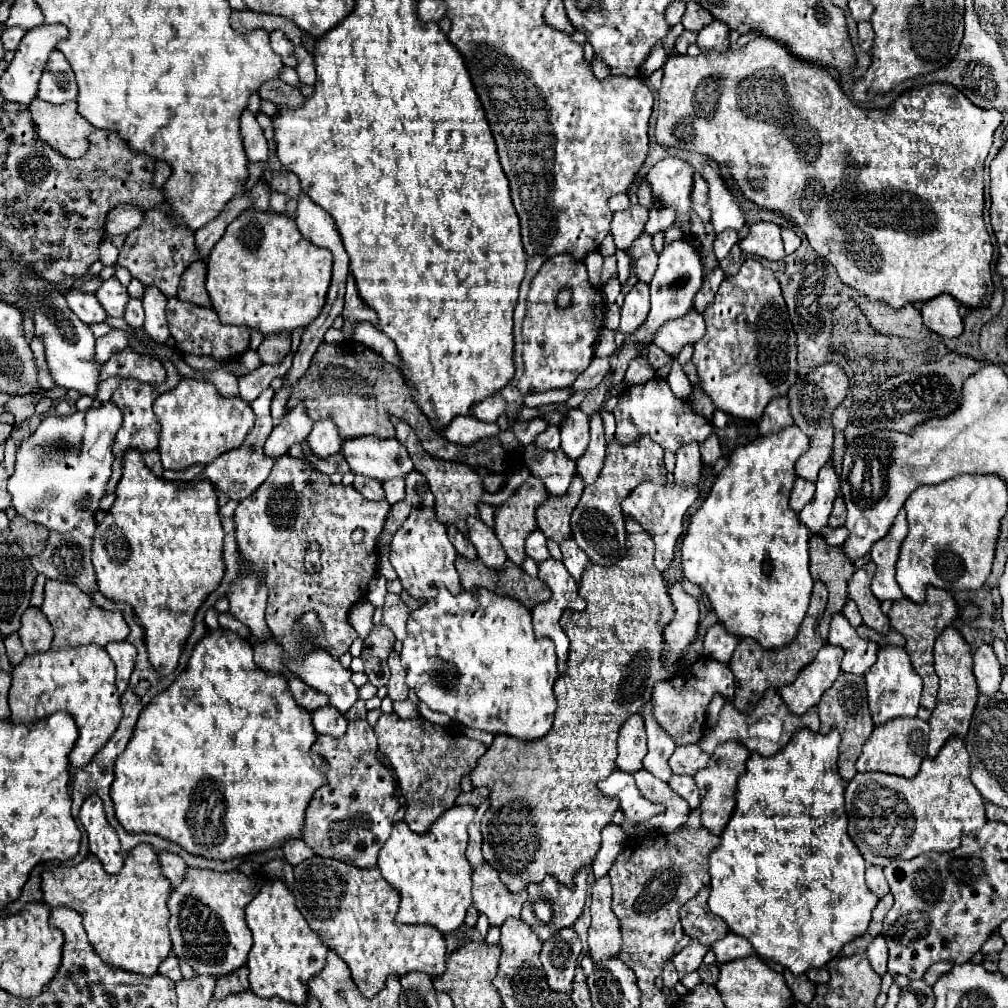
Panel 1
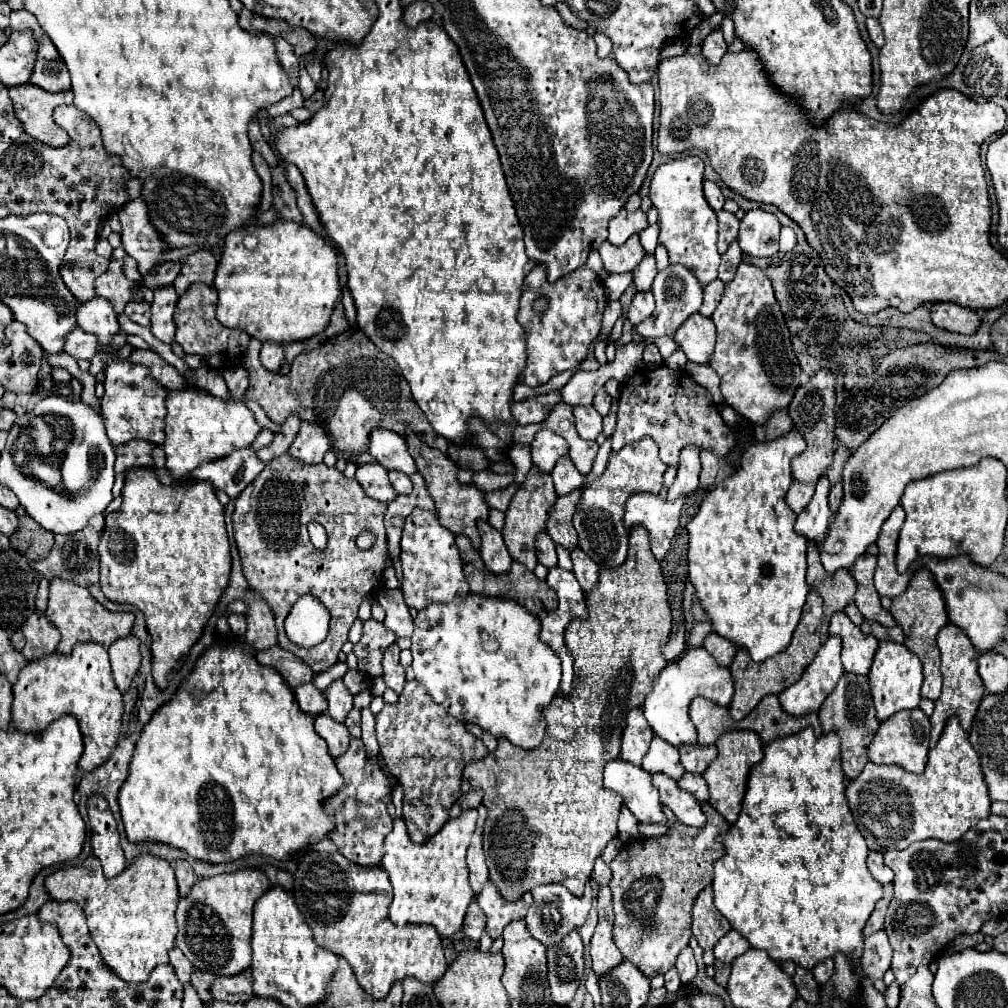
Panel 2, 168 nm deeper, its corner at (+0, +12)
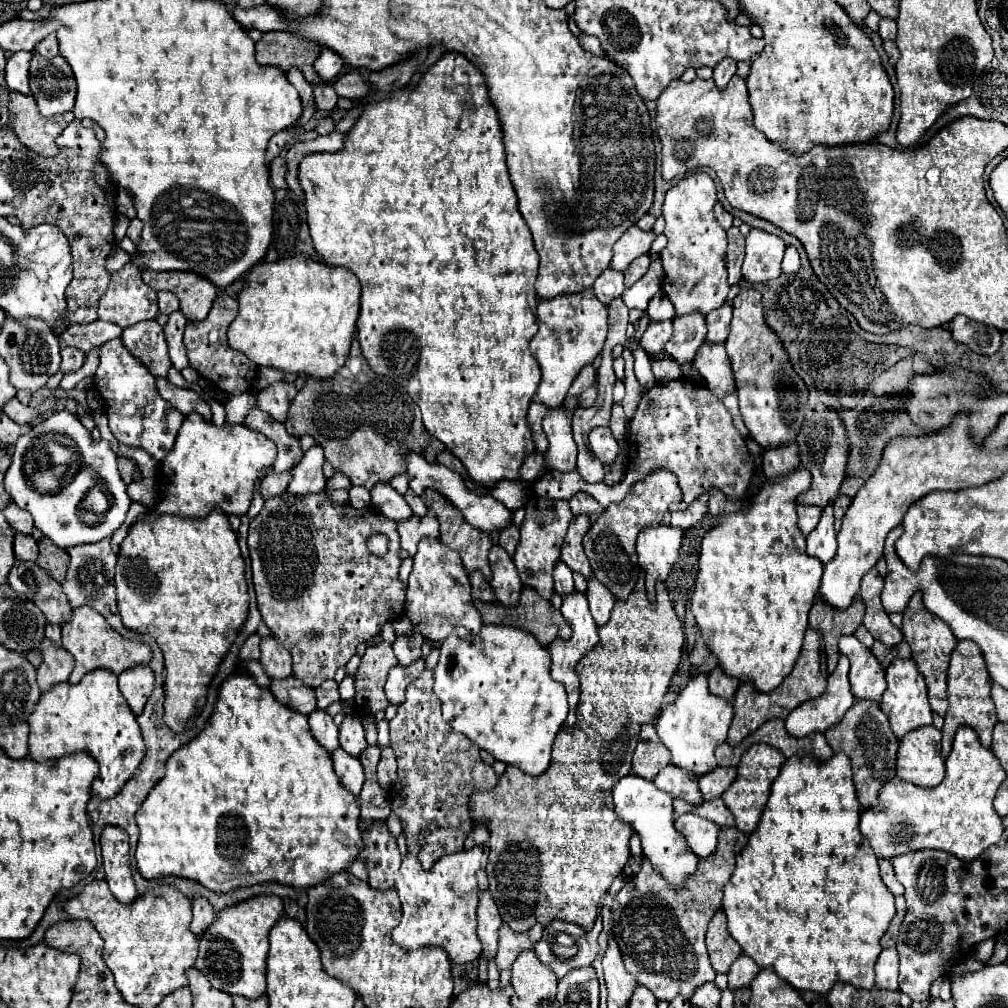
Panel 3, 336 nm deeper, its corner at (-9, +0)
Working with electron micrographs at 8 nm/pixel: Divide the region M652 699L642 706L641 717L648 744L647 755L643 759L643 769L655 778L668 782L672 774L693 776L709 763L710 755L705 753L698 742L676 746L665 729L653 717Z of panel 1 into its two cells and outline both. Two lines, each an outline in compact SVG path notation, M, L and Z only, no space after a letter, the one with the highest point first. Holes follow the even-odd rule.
M648 699L648 702L640 710L648 744L647 755L642 762L643 769L653 774L655 778L668 782L670 776L674 774L668 761L675 751L676 744L665 729L662 729L661 725L655 721L653 710L652 699Z
M698 742L676 746L669 758L669 766L677 775L693 776L709 763L710 755L705 753Z

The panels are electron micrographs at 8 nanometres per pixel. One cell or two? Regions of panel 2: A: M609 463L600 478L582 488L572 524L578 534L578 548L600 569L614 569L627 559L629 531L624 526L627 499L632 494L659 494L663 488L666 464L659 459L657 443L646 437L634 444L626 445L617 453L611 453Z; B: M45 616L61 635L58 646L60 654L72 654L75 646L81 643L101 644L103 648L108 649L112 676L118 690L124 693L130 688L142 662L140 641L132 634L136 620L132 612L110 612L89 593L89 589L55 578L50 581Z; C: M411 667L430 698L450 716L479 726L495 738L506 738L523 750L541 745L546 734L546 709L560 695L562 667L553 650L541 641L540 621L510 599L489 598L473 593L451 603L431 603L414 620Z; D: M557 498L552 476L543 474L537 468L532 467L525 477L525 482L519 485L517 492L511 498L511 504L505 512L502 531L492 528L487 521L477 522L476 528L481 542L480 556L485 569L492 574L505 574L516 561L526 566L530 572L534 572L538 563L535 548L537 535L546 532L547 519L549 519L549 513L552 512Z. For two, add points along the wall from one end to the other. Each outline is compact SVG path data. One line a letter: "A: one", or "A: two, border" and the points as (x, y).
A: one
B: two, border (131, 632), (125, 637), (117, 638), (107, 648)
C: one
D: two, border (501, 531), (506, 550), (514, 560)

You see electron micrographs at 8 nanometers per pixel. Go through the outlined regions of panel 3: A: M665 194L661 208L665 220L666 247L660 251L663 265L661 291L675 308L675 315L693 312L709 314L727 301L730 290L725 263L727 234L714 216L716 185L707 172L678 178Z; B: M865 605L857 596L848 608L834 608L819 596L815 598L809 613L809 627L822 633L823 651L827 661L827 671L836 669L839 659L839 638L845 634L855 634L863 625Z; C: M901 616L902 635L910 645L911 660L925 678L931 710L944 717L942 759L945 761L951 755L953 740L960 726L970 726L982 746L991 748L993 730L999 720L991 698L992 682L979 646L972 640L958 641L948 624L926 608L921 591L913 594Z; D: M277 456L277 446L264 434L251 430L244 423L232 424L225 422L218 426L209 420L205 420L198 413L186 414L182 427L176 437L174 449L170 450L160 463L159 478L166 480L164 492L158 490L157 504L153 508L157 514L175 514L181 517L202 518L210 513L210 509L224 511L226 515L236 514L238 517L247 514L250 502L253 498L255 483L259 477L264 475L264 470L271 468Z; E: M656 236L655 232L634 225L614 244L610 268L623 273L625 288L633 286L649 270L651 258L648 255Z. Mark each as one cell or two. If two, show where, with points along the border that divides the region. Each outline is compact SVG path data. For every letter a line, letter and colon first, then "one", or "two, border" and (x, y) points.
A: one
B: one
C: two, border (959, 641), (949, 655), (945, 692), (948, 703), (947, 710), (943, 716)
D: one
E: two, border (648, 254), (642, 253), (639, 255), (623, 272)

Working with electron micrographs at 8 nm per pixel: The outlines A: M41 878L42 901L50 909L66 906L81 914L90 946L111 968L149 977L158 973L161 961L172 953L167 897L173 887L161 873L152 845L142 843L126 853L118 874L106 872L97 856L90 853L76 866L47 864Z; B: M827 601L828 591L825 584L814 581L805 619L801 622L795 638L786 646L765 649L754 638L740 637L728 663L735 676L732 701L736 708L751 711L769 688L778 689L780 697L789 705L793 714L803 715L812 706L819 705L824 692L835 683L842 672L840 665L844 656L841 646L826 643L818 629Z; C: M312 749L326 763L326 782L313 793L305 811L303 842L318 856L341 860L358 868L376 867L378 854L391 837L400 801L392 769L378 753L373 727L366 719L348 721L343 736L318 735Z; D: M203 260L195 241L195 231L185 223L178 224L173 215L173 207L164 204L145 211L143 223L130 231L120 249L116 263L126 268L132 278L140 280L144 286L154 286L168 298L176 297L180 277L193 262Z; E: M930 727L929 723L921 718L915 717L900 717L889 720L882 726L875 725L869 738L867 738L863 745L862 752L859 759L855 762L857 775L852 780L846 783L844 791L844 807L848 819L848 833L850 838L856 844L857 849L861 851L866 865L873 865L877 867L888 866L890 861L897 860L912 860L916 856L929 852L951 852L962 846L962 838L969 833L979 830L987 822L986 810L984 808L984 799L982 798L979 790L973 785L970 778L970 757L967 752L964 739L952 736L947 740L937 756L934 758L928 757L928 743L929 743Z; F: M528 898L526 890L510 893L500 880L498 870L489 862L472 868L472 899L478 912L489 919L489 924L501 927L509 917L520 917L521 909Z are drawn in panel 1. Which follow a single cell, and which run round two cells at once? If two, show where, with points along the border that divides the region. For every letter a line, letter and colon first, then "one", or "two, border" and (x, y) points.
A: one
B: two, border (825, 642), (818, 650), (816, 656), (791, 682), (784, 683), (777, 688)
C: one
D: one
E: two, border (927, 757), (920, 762), (916, 774), (911, 777), (885, 771), (858, 773)
F: one

